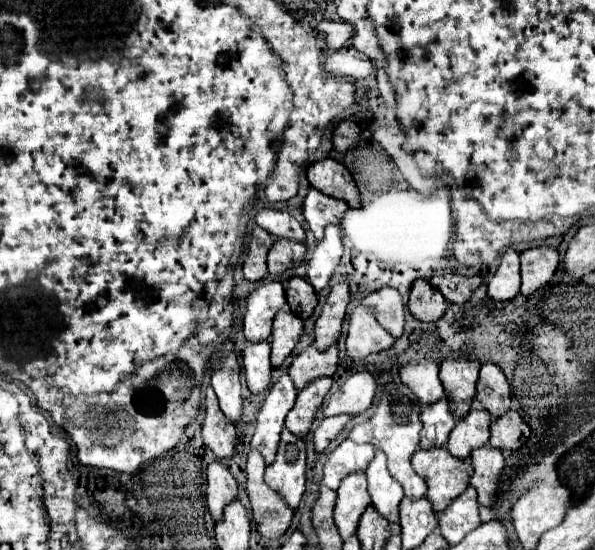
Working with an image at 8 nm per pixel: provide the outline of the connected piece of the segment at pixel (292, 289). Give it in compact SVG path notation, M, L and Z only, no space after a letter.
M294 277L286 283L286 299L292 313L300 319L308 319L318 303L316 291L312 289L312 285L300 277Z

